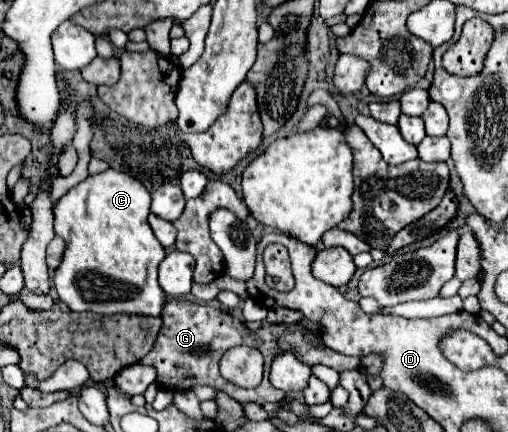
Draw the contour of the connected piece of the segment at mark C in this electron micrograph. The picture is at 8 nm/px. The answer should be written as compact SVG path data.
M108 168L106 172L100 172L96 176L88 176L86 180L82 180L78 186L70 188L60 200L58 204L54 206L54 230L58 236L64 238L66 242L66 252L64 252L64 260L62 264L56 268L54 272L54 286L56 286L56 292L60 296L60 300L70 308L70 310L76 310L76 312L84 312L84 310L90 310L90 312L96 312L96 314L142 314L142 316L160 316L162 308L164 308L164 302L166 302L166 294L164 290L160 288L158 284L158 264L164 260L166 252L162 248L162 244L156 240L150 224L148 224L148 214L150 214L150 194L148 190L136 180L136 178L130 178L128 174L120 172L120 170L114 170L114 168Z

